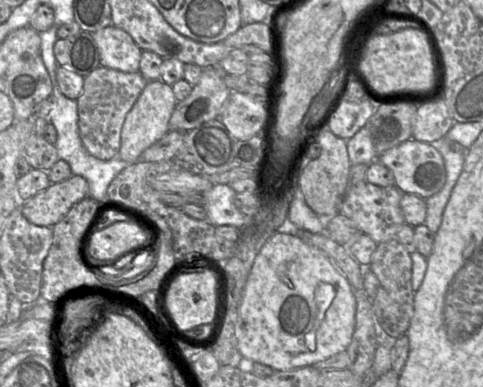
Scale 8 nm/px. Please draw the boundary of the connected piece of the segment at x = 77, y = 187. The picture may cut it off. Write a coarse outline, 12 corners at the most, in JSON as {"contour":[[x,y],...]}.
{"contour":[[72,175],[21,202],[31,224],[52,227],[87,196]]}

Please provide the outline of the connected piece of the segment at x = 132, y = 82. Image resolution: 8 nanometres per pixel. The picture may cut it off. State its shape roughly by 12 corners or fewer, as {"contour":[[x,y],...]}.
{"contour":[[102,66],[76,100],[83,146],[118,157],[126,115],[147,83]]}

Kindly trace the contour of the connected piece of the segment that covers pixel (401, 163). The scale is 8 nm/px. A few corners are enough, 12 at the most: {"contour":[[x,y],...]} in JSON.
{"contour":[[411,138],[379,155],[402,193],[428,198],[446,182],[443,156]]}

